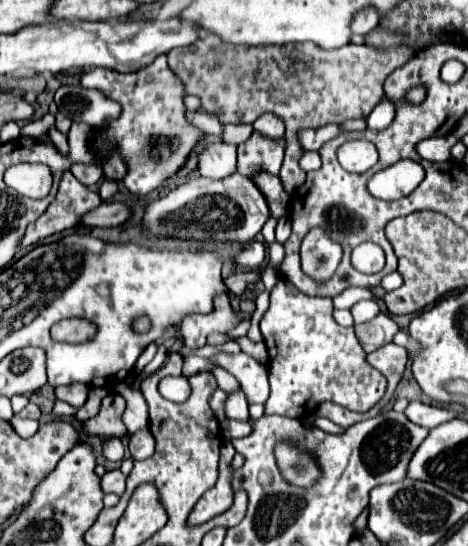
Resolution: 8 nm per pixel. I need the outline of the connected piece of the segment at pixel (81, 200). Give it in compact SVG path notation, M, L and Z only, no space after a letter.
M65 171L55 201L35 223L27 225L27 231L19 247L35 245L53 233L61 233L65 229L77 227L77 219L87 211L95 209L97 205L101 205L101 197L83 183L79 183L71 175L71 171Z

